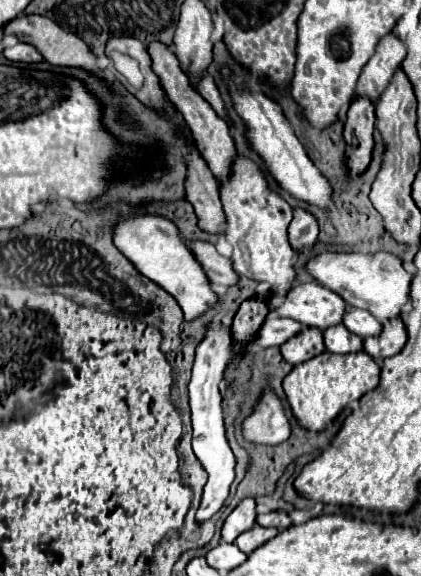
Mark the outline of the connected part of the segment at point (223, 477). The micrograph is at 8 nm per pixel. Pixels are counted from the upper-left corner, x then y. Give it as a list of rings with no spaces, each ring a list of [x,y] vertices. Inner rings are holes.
[[[211,324],[205,340],[197,348],[193,376],[189,382],[189,402],[191,402],[191,420],[193,420],[193,452],[203,464],[203,468],[209,474],[209,480],[203,490],[201,506],[197,510],[197,524],[203,524],[205,520],[213,518],[225,498],[229,496],[229,486],[235,478],[235,456],[229,448],[229,442],[225,438],[225,406],[223,406],[223,394],[221,394],[221,382],[225,380],[225,370],[231,360],[233,348],[231,348],[231,336],[225,332],[221,324]]]

